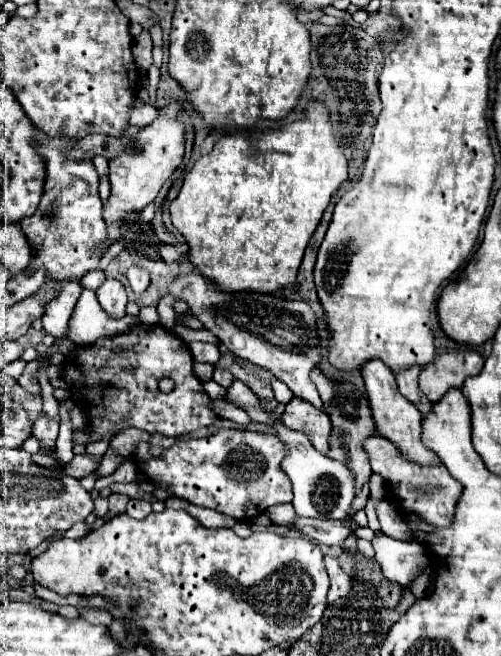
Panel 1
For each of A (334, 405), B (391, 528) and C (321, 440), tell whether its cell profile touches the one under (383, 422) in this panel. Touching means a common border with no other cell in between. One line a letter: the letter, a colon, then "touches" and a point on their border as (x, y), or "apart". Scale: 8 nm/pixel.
A: touches (371, 413)
B: apart
C: apart

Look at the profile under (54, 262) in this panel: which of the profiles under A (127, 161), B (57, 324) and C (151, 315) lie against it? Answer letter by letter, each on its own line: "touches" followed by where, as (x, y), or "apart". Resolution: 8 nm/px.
A: touches (104, 223)
B: touches (69, 280)
C: apart

